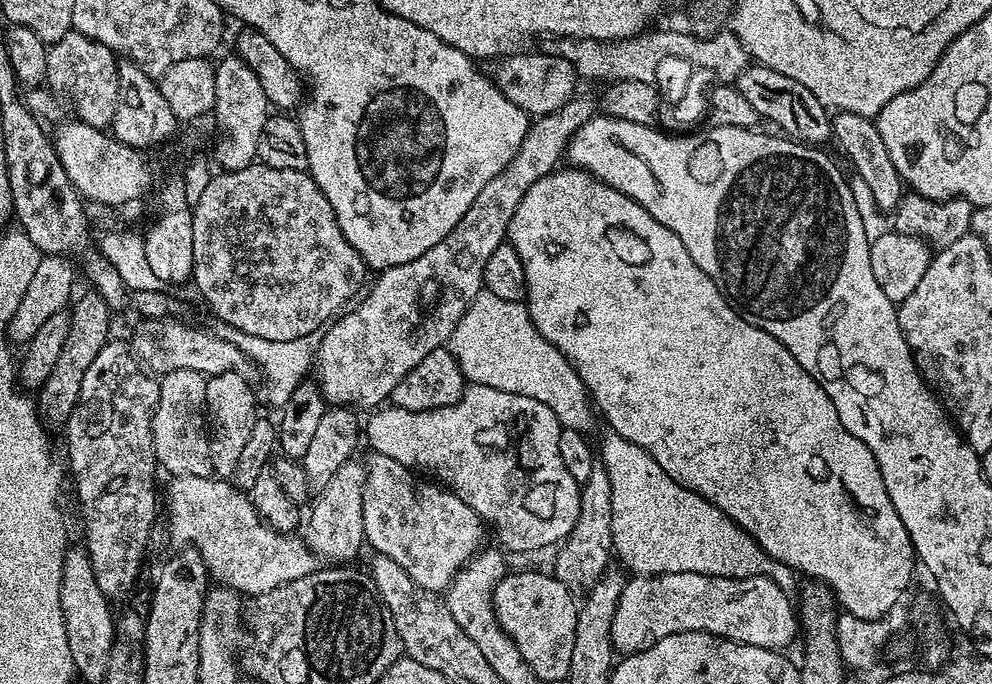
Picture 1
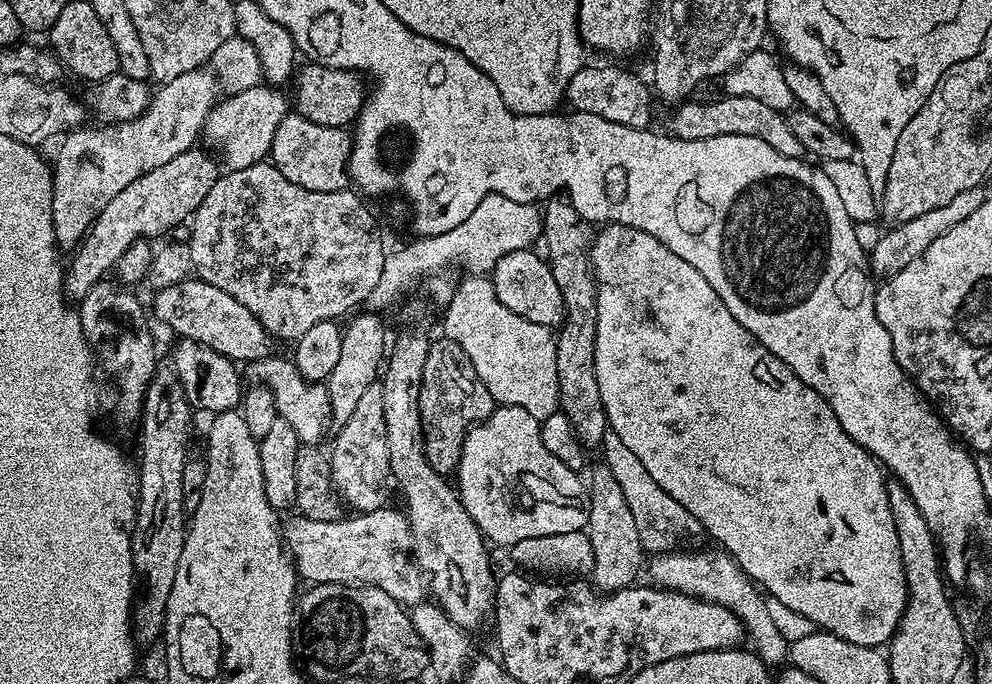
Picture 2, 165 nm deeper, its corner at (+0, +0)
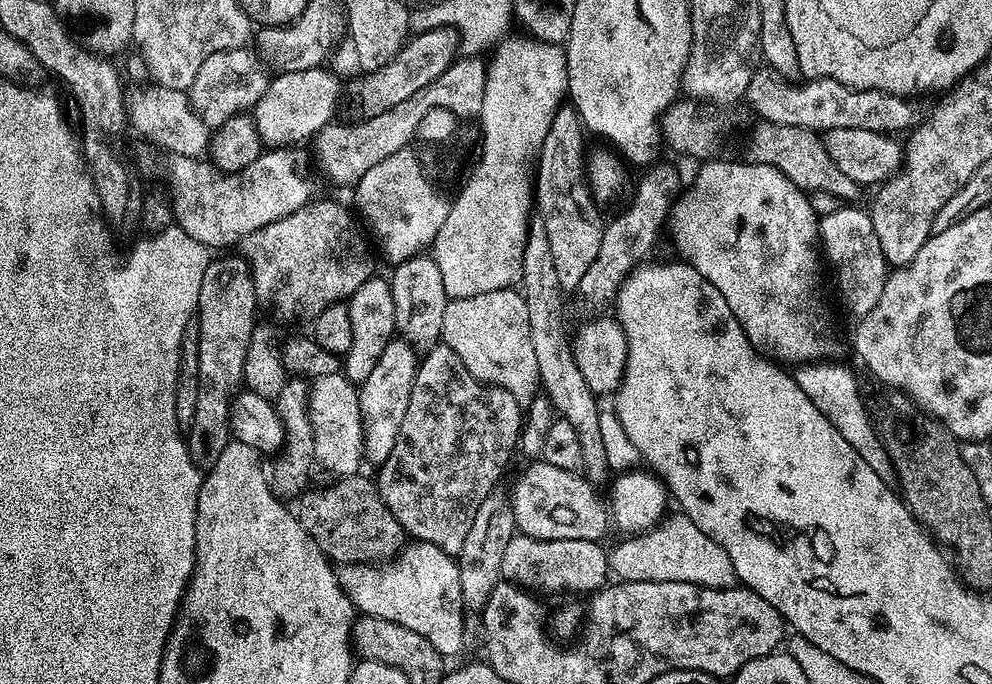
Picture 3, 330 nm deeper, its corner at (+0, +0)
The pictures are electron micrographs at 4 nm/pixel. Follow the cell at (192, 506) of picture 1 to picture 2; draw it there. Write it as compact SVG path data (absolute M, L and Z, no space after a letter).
M392 507L348 514L352 516L345 515L339 520L311 520L293 515L293 520L283 525L282 535L299 579L312 584L368 584L386 590L390 598L405 606L421 603L426 596L426 580L412 555L408 517L399 507Z

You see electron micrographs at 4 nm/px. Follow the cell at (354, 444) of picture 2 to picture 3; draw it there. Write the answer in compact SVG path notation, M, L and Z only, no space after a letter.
M393 338L378 358L370 378L359 385L360 418L364 422L364 460L379 466L386 462L390 450L394 450L394 442L402 430L402 422L406 418L406 406L410 406L410 390L414 386L418 353L403 338Z

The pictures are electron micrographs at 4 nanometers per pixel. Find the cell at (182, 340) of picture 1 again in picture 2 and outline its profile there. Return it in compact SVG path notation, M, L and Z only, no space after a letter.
M279 354L248 362L246 376L247 379L249 376L249 381L267 384L268 389L274 394L277 417L290 422L290 426L294 426L294 434L298 434L301 444L319 445L321 443L320 439L324 436L324 427L329 427L332 419L327 383L305 380L304 375L296 369L295 359L283 360Z

